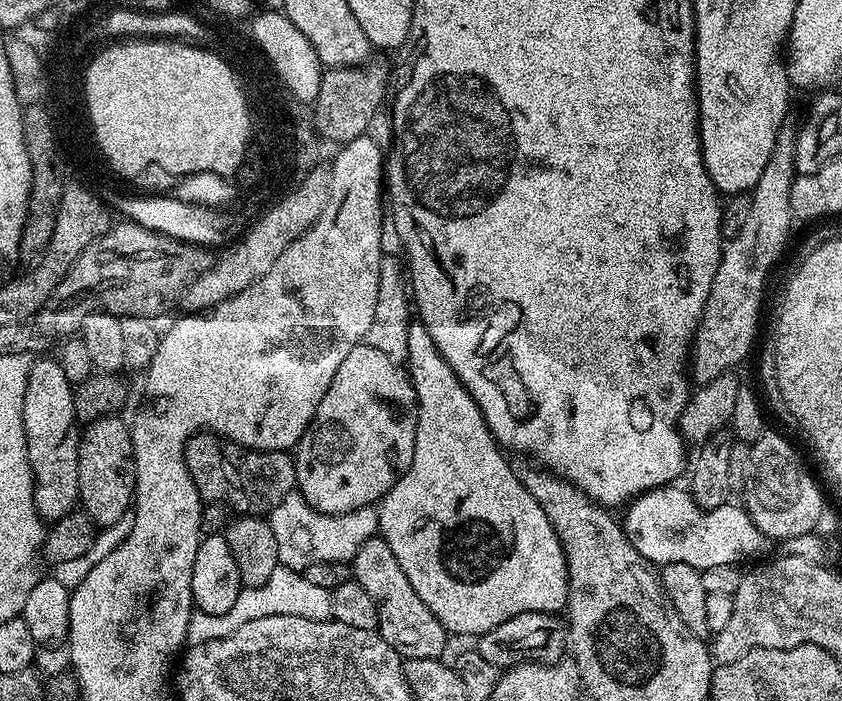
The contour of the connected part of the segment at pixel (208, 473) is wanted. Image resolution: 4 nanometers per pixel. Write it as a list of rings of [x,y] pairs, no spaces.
[[[207,430],[188,439],[184,461],[201,501],[224,504],[241,516],[271,514],[274,506],[296,488],[296,462],[288,452],[255,452]]]

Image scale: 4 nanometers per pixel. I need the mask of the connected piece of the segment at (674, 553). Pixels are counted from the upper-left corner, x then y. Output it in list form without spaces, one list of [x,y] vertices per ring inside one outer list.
[[[680,486],[652,488],[627,505],[628,513],[622,516],[622,527],[625,536],[631,540],[638,554],[642,554],[642,558],[649,560],[653,566],[686,562],[686,566],[694,566],[701,570],[727,564],[740,566],[743,565],[743,560],[757,559],[755,556],[763,550],[764,544],[766,545],[766,537],[758,530],[758,526],[754,526],[754,522],[743,507],[735,508],[735,503],[729,502],[717,508],[705,510],[693,502],[691,491],[676,487]]]

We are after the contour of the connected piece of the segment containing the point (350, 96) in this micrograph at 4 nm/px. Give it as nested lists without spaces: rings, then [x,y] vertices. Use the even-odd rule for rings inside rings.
[[[374,60],[354,68],[327,69],[321,75],[314,101],[315,131],[321,137],[324,135],[333,140],[336,146],[349,144],[369,131],[368,127],[388,92],[388,68],[382,61]]]

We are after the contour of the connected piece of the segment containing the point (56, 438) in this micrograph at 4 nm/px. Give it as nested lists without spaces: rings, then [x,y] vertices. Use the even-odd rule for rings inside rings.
[[[33,359],[26,380],[26,398],[22,402],[22,426],[26,438],[26,454],[34,480],[34,502],[45,522],[55,522],[68,516],[80,498],[78,486],[78,450],[81,425],[74,414],[74,385],[67,380],[59,359]]]

